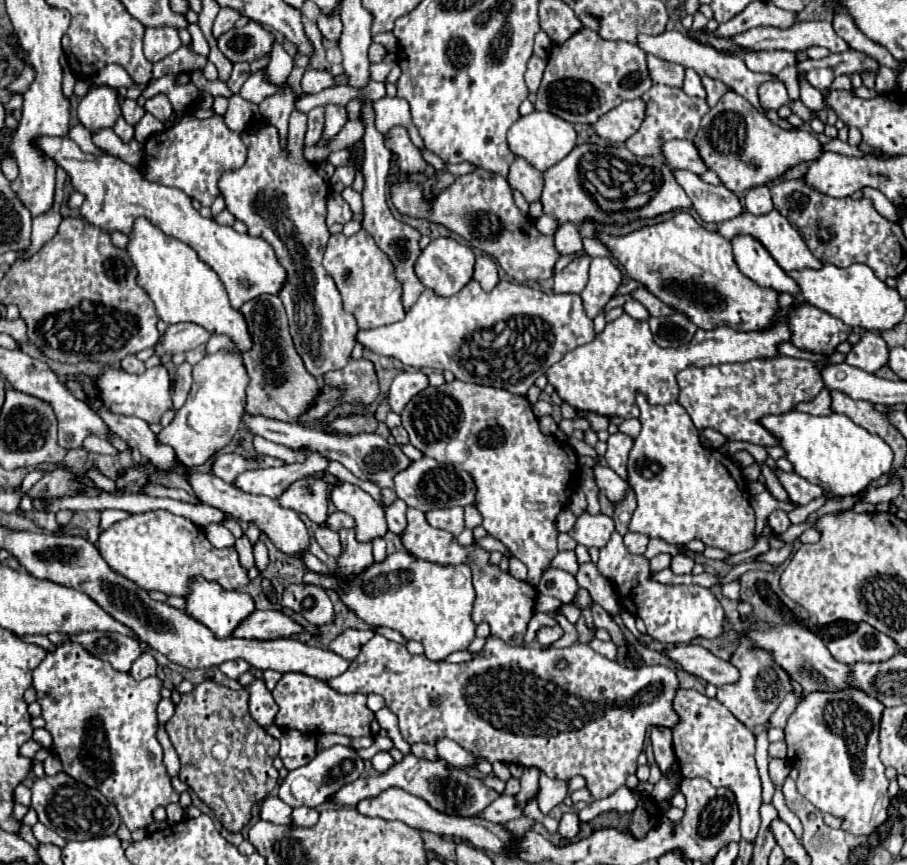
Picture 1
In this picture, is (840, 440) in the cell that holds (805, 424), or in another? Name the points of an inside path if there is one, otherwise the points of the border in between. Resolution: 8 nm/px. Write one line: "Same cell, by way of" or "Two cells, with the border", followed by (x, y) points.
Same cell, by way of (821, 421)

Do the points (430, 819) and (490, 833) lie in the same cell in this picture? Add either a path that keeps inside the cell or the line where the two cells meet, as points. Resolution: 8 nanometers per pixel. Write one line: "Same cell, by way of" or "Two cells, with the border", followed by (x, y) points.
Same cell, by way of (460, 828)

